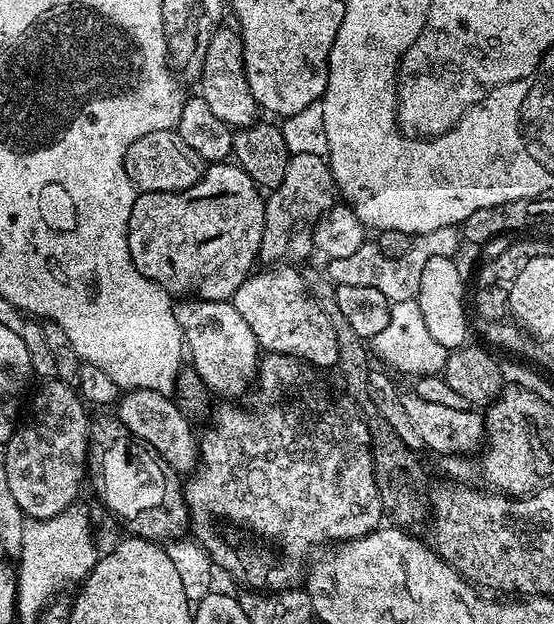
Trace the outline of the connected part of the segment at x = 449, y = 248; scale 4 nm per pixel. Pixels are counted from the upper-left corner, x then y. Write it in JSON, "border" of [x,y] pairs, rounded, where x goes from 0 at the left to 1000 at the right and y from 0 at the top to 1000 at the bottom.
{"border":[[[823,364],[794,365],[783,372],[765,372],[762,378],[751,380],[742,401],[735,401],[727,413],[715,417],[699,413],[699,407],[691,407],[691,401],[684,401],[677,388],[662,388],[648,394],[648,401],[641,401],[641,407],[632,407],[626,413],[605,413],[592,418],[590,442],[603,457],[670,458],[670,465],[684,465],[684,471],[691,471],[691,478],[699,478],[709,487],[751,481],[762,450],[764,426],[789,409],[823,412],[825,396],[834,396],[834,391],[836,380]]]}

